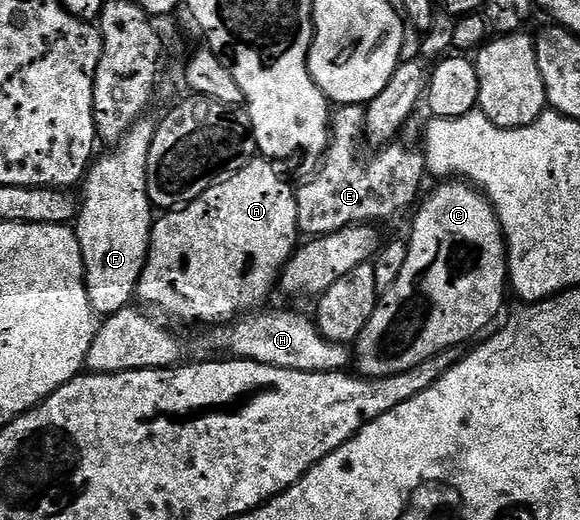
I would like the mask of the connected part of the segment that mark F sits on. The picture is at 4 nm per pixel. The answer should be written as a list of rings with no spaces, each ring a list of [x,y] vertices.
[[[143,117],[126,133],[124,139],[112,148],[110,155],[105,155],[90,166],[84,180],[85,199],[80,200],[75,220],[75,230],[79,249],[85,266],[85,284],[87,297],[98,316],[108,317],[119,313],[119,309],[130,306],[134,302],[139,277],[145,268],[149,256],[149,242],[155,222],[155,208],[149,202],[147,193],[147,157],[151,149],[151,141],[157,132],[157,123]]]

